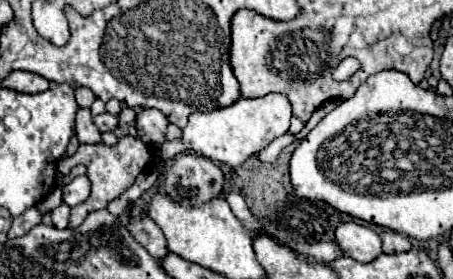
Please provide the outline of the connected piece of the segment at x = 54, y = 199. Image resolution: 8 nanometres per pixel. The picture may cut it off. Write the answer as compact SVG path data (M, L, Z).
M56 188L56 190L52 190L52 192L42 200L42 202L38 202L36 208L38 208L40 212L46 214L46 212L52 212L54 208L58 208L60 204L62 204L62 190Z

